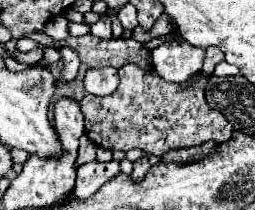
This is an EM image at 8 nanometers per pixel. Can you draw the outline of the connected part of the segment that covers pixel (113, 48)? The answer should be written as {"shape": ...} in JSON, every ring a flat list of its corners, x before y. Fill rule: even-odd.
{"shape":[[94,35,84,37,66,37,64,41,56,43,58,49,70,47,78,53,80,61,88,67,124,67,126,63,134,63,146,71,150,71,150,51,146,51,134,39,100,39]]}

